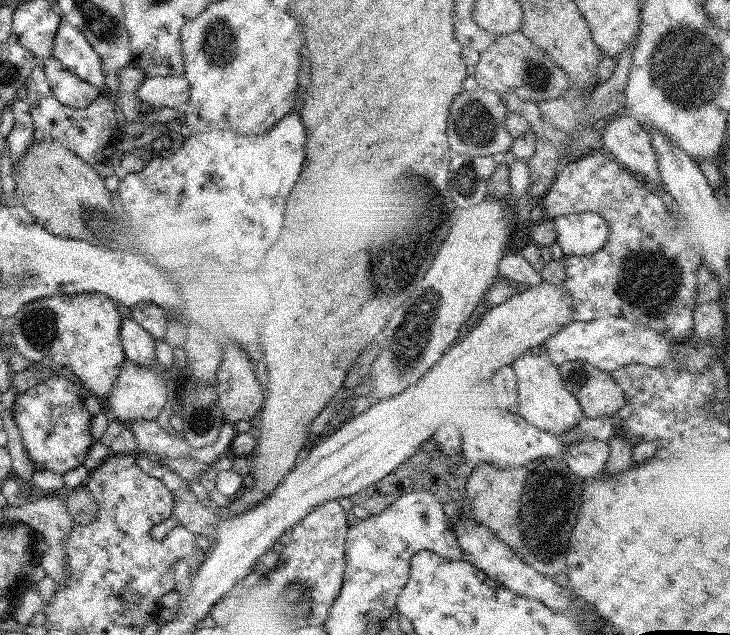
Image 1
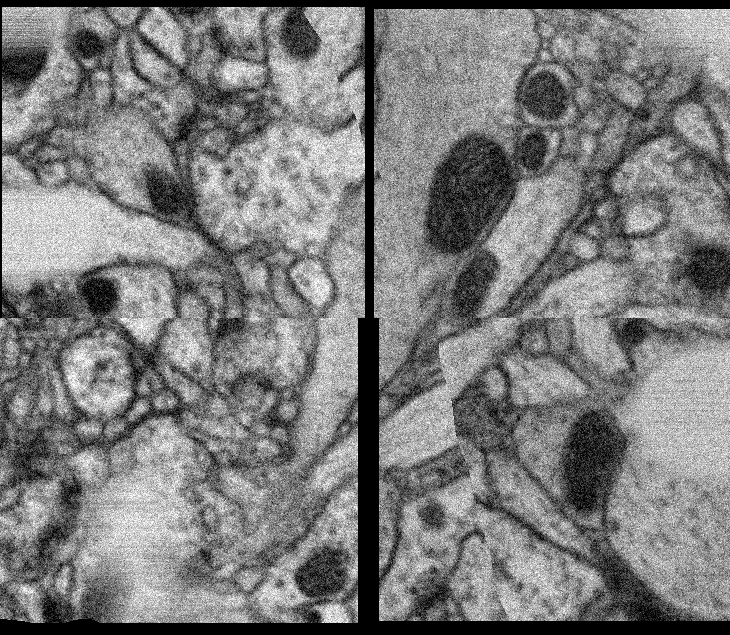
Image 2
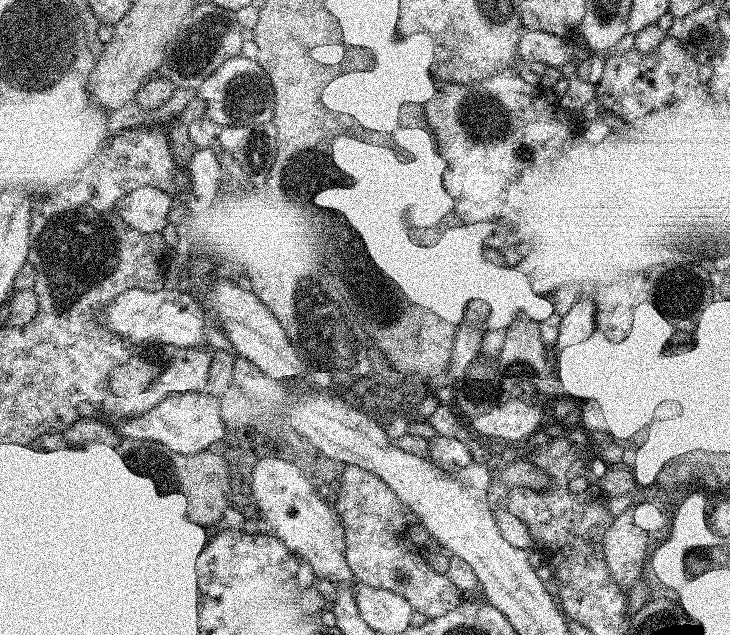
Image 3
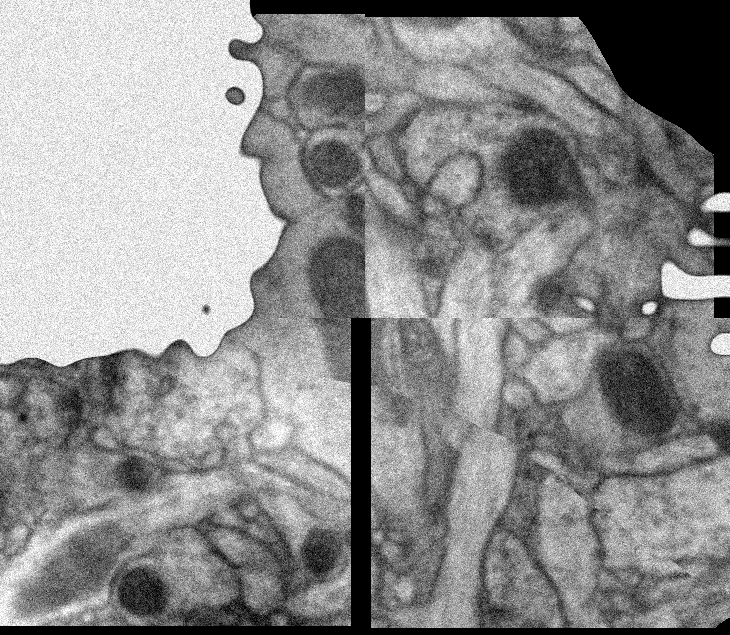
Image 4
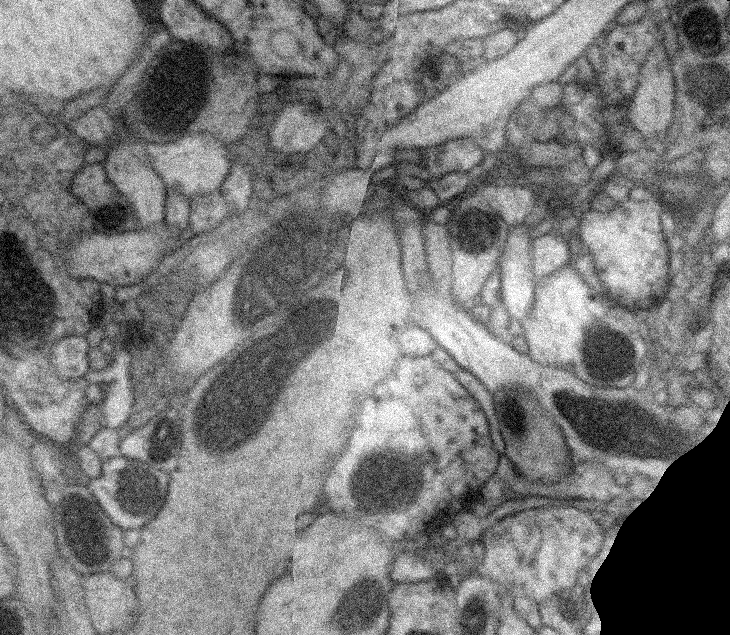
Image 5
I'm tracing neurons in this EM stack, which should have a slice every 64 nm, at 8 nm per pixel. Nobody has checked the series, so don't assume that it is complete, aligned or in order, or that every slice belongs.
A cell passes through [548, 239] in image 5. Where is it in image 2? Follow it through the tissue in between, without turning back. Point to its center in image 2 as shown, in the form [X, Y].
[185, 343]

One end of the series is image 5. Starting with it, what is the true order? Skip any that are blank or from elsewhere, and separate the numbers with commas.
5, 3, 4, 1, 2

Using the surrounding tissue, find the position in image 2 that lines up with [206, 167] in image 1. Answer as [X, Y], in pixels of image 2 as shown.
[280, 153]

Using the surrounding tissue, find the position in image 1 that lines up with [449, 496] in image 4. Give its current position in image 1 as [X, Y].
[323, 444]

